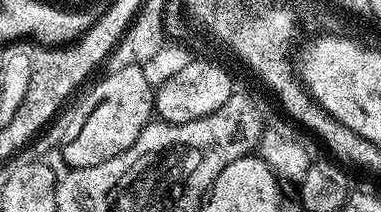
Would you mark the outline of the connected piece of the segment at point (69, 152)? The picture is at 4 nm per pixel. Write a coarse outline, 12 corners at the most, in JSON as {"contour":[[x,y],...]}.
{"contour":[[142,65],[104,73],[67,118],[68,167],[121,156],[155,114]]}

